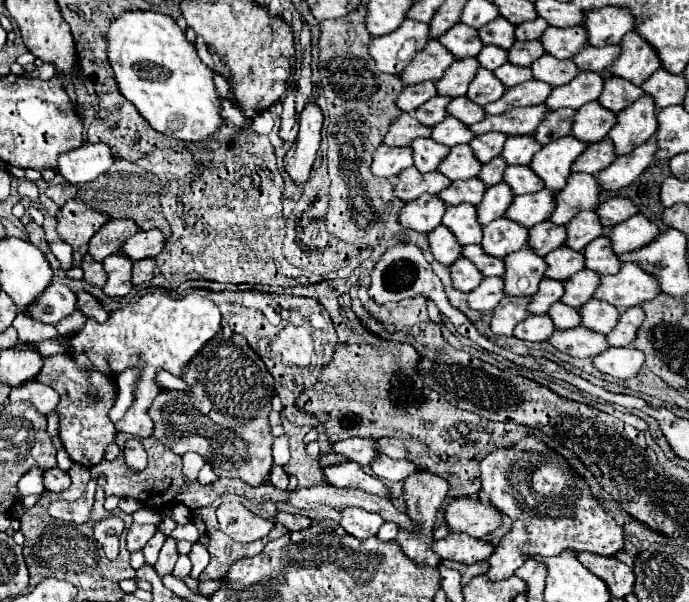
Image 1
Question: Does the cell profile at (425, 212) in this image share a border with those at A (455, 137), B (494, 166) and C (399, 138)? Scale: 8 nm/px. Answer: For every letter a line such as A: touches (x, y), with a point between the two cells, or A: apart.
A: apart
B: apart
C: apart

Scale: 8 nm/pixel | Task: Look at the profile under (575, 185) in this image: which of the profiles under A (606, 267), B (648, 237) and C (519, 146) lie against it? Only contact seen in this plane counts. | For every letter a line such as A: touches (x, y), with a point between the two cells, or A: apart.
A: apart
B: apart
C: apart

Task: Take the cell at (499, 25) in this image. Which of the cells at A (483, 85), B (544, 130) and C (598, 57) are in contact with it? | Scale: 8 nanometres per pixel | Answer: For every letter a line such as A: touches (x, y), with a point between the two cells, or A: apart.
A: apart
B: apart
C: apart

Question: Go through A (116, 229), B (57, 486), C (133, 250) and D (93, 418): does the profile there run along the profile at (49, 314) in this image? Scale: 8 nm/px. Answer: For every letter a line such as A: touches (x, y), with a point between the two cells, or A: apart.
A: apart
B: apart
C: apart
D: apart

